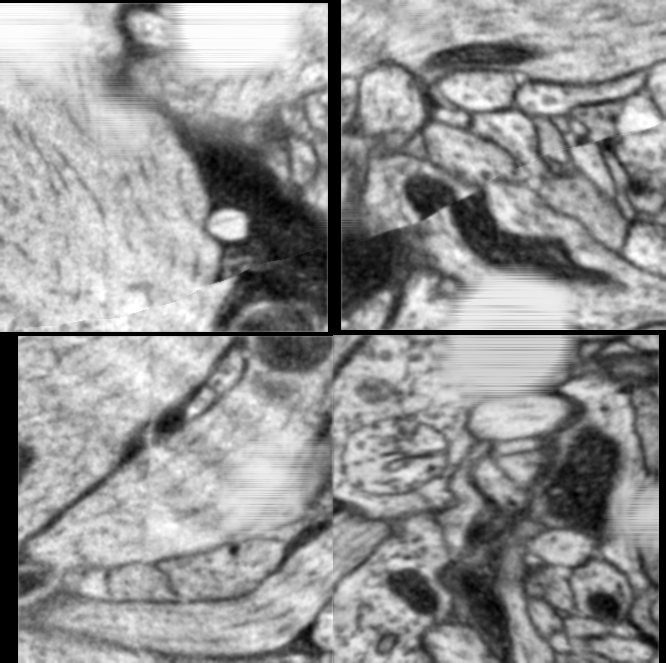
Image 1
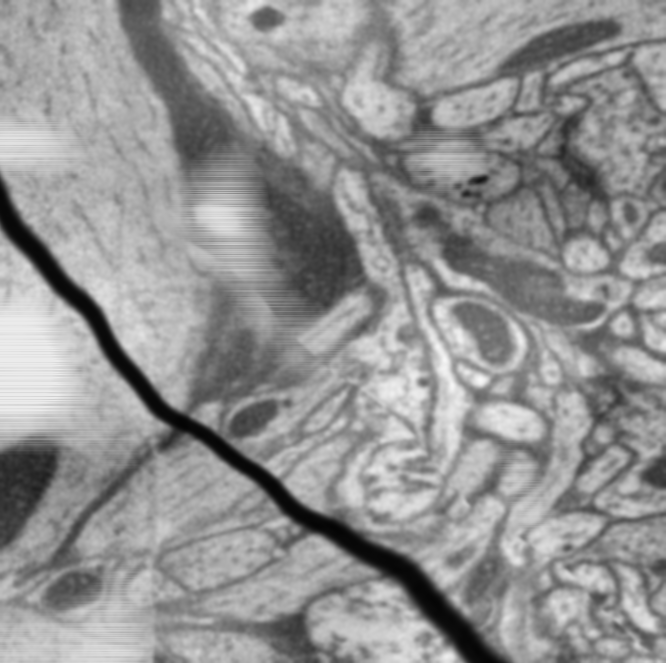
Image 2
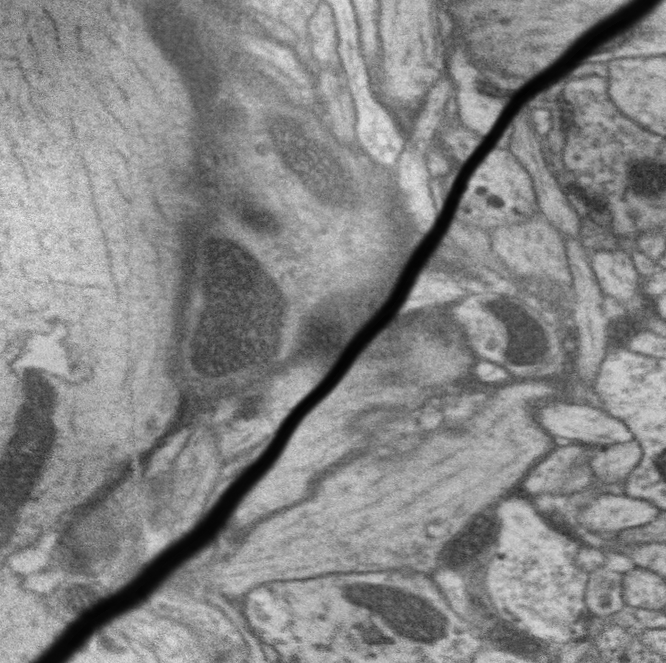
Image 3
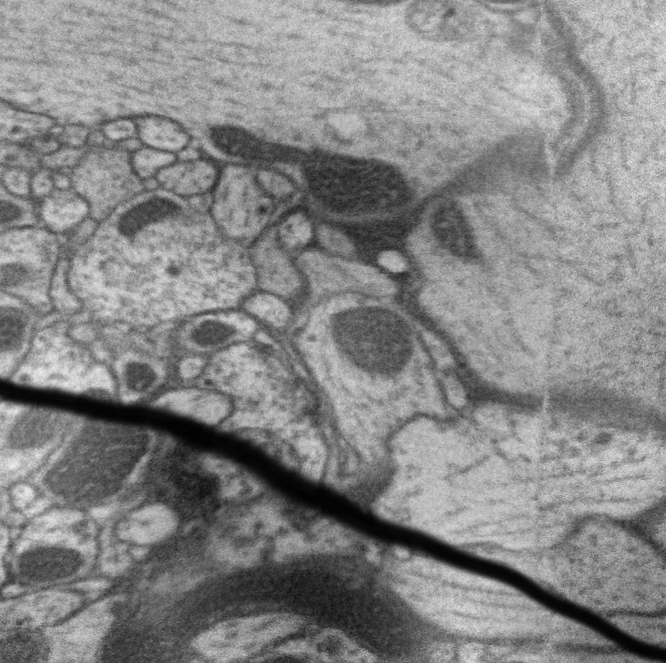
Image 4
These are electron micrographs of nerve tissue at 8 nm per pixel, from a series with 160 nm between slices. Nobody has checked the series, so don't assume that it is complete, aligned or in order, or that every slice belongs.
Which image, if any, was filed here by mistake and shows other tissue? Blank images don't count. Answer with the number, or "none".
none

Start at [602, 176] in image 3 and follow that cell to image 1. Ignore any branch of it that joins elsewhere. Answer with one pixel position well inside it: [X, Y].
[663, 139]

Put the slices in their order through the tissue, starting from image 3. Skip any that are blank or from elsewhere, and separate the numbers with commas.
3, 2, 1, 4

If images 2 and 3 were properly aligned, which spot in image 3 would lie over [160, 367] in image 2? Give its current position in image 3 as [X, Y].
[167, 340]

